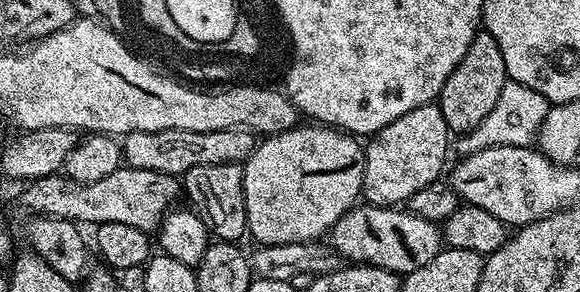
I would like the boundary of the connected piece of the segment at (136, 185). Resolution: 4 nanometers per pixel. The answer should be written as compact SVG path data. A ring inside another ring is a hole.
M121 167L105 179L97 179L97 183L77 183L65 175L51 173L47 177L36 177L26 188L19 201L28 209L28 214L60 217L90 227L129 223L129 227L137 227L148 235L158 230L176 204L174 201L181 197L181 181L176 174L130 167Z

